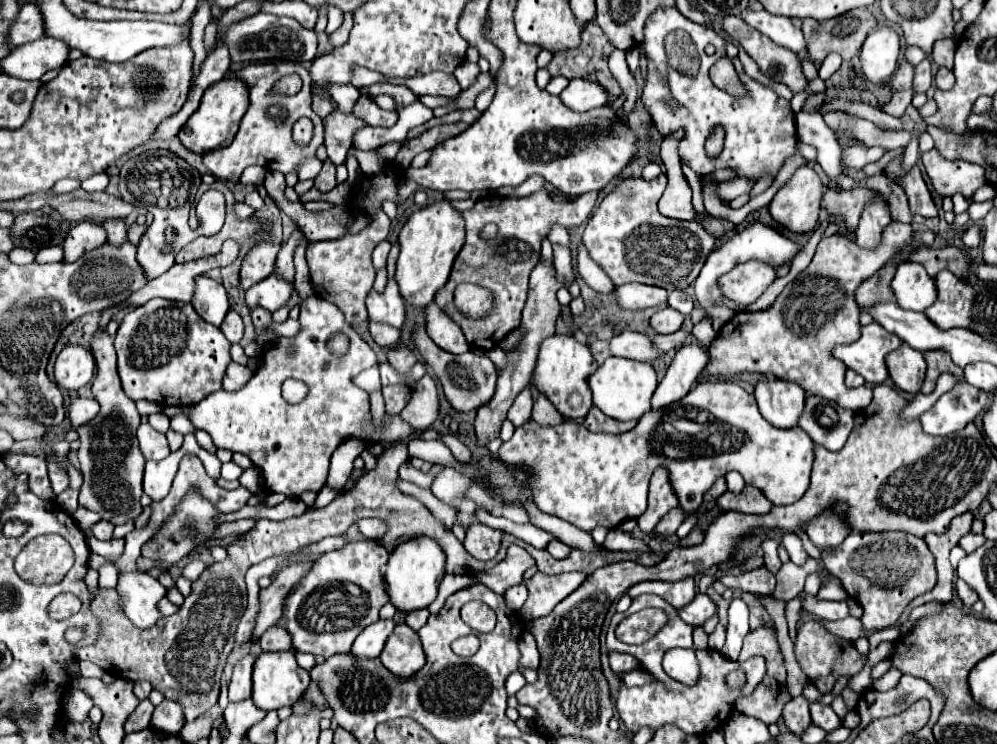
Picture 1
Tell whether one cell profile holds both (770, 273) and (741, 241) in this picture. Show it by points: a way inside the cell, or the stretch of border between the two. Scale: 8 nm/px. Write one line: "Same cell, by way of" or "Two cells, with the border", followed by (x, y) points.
Two cells, with the border (723, 297), (719, 289), (718, 280), (720, 276), (727, 274), (738, 264), (758, 261), (769, 264), (772, 268), (776, 269)

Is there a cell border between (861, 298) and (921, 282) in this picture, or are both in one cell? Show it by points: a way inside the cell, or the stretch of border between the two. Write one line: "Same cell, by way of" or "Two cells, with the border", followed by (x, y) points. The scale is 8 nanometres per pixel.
Two cells, with the border (894, 300), (894, 295), (892, 294), (890, 288), (890, 282), (892, 281), (893, 275), (896, 273), (896, 262)

